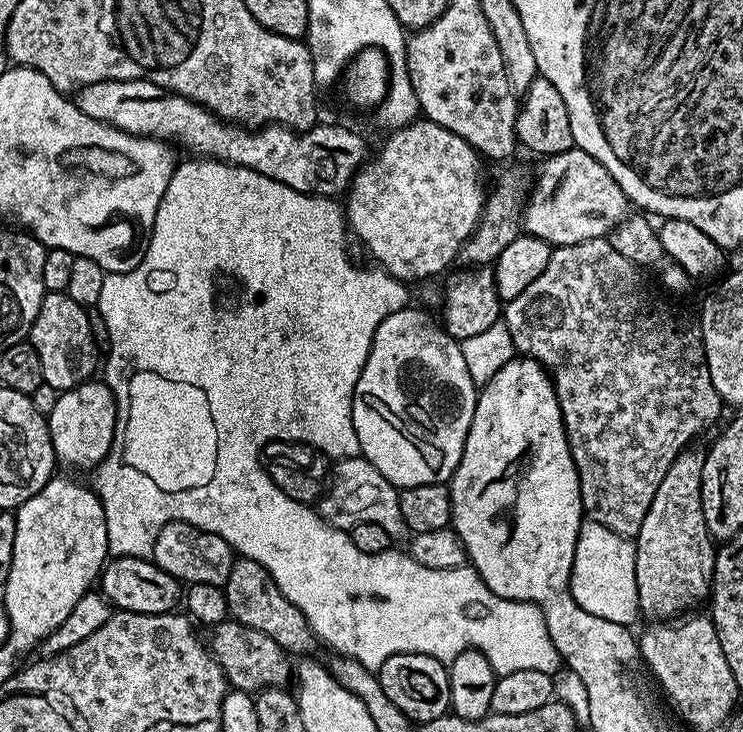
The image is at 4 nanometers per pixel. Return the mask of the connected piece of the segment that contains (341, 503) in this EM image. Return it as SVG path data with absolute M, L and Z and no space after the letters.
M361 455L337 459L335 464L330 472L326 491L318 501L320 517L326 523L350 530L358 522L378 522L378 526L382 526L382 530L386 530L393 538L409 535L406 522L402 518L400 492L395 484L390 483Z

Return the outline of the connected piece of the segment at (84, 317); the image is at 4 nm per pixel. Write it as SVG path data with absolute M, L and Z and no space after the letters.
M67 291L49 292L44 297L42 306L38 310L38 318L34 318L30 333L30 347L38 354L44 371L44 384L56 388L57 393L67 392L85 383L96 368L96 336L92 333L92 320L89 309L83 308L74 298L68 296Z

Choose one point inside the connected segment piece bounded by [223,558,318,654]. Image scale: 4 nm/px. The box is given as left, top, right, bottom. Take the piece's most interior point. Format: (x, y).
(254, 600)

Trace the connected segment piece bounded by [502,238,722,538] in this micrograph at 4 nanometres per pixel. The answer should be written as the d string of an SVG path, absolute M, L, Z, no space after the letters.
M607 238L562 244L552 248L546 270L502 308L502 322L510 330L513 349L539 360L556 386L570 454L578 470L584 516L629 538L642 530L642 518L676 455L722 409L704 356L703 336L676 320L670 309L656 305L643 275Z

